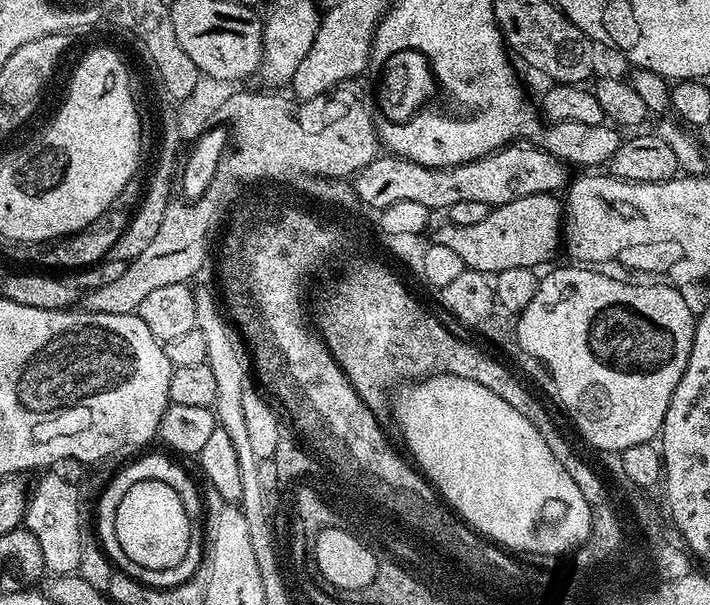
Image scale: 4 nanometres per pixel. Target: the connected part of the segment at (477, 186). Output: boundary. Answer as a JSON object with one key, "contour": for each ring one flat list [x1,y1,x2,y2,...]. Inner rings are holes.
{"contour":[[509,146,453,168,427,168,413,160,381,154,356,173,356,196,373,210,394,202,419,202,433,210,447,210,454,202,486,202,499,206,534,194,556,194,570,183,569,165,539,146]]}

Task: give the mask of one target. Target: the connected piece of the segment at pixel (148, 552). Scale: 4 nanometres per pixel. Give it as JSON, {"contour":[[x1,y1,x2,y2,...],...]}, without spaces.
{"contour":[[143,482,130,494,122,510,123,541,139,566,151,570,172,571,184,566,194,550,197,531,182,492,168,482]]}

